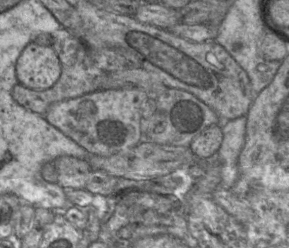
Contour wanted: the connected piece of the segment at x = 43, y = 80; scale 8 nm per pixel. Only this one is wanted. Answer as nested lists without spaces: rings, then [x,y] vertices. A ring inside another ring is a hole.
[[[30,42],[16,62],[18,82],[32,90],[51,88],[59,79],[61,63],[52,46]]]

